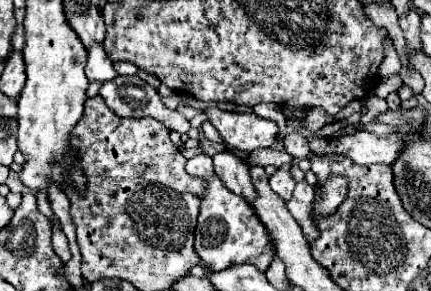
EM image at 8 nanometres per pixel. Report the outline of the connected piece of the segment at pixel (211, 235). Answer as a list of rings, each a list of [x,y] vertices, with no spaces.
[[[203,154],[195,156],[187,160],[185,168],[189,174],[201,176],[209,184],[205,192],[205,200],[199,210],[199,224],[195,228],[195,250],[201,256],[201,260],[207,264],[207,268],[211,272],[221,272],[235,264],[253,264],[255,268],[265,272],[271,264],[271,258],[275,256],[275,248],[267,228],[261,226],[249,204],[241,196],[233,194],[223,186],[219,176],[213,172],[213,160],[209,156]]]

